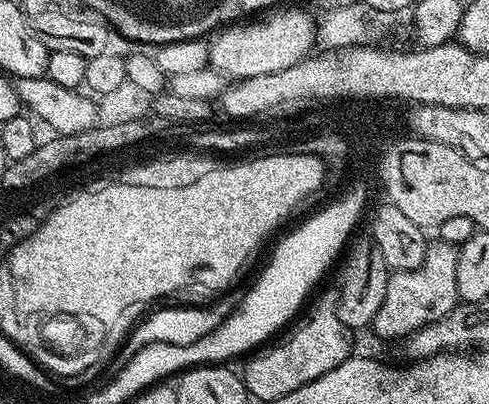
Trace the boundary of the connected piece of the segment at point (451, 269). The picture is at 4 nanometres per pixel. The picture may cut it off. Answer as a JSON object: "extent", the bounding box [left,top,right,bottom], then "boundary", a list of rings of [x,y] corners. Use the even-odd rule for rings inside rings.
{"extent":[373,240,460,340],"boundary":[[[434,240],[427,245],[424,264],[420,264],[420,268],[408,272],[393,271],[388,280],[388,292],[384,292],[384,304],[380,304],[380,312],[374,317],[373,333],[382,338],[401,340],[448,316],[460,302],[456,288],[457,259],[457,249],[444,248],[441,241]]]}

